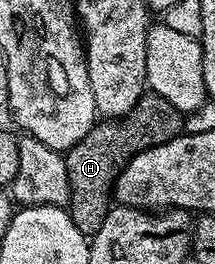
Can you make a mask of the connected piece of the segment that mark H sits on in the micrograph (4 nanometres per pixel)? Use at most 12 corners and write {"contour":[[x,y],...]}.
{"contour":[[143,93],[64,155],[68,210],[93,237],[127,161],[172,141],[183,112]]}

